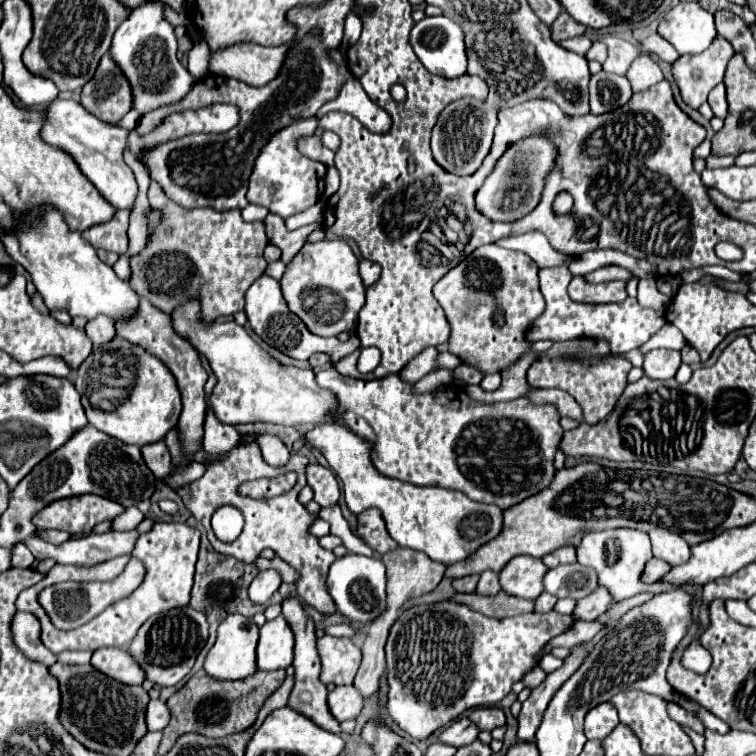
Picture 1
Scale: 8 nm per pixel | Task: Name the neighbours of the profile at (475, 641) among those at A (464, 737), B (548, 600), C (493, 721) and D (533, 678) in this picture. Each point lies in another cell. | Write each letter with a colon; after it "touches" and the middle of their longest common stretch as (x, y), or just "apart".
A: touches (453, 720)
B: touches (543, 612)
C: touches (483, 707)
D: touches (528, 671)

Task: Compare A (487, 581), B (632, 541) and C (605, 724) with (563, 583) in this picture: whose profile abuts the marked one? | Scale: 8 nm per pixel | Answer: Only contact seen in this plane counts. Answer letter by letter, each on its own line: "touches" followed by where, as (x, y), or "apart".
A: apart
B: touches (592, 568)
C: apart

